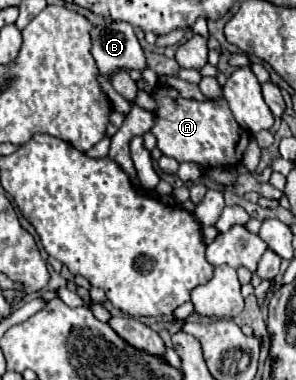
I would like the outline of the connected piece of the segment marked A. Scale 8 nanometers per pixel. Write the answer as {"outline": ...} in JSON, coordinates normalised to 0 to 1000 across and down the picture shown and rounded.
{"outline":[[[530,226],[510,242],[510,258],[530,274],[530,289],[517,295],[524,326],[510,337],[510,353],[530,363],[530,389],[557,411],[591,416],[605,432],[659,426],[686,442],[814,432],[848,353],[841,347],[828,353],[828,342],[801,326],[760,258],[693,263],[693,268],[632,263],[578,226]]]}

